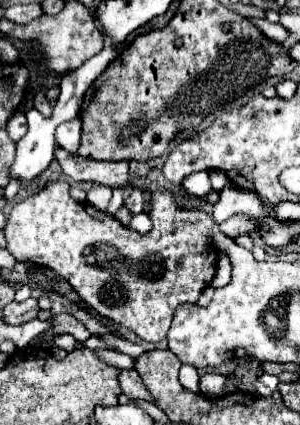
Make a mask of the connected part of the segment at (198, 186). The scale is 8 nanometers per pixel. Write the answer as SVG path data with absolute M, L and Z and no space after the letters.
M195 172L191 176L187 176L183 180L183 188L195 196L205 196L207 192L213 190L211 182L209 182L209 174L207 172Z

